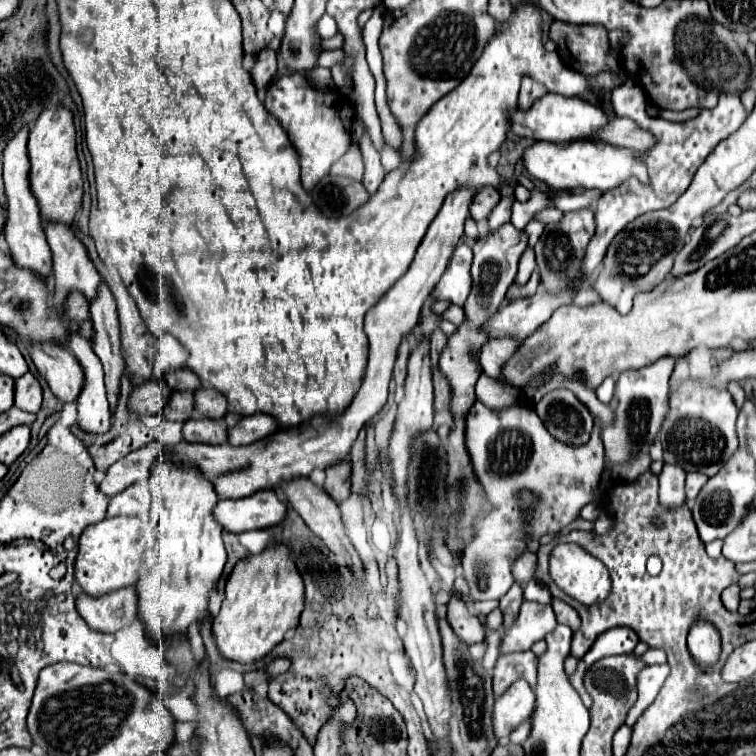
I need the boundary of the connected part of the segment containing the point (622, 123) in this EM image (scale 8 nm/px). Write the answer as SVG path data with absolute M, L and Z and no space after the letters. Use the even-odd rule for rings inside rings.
M627 117L613 119L613 123L609 123L605 131L601 131L599 139L605 143L613 143L617 147L631 149L631 151L647 151L655 143L651 133L639 129L639 125Z

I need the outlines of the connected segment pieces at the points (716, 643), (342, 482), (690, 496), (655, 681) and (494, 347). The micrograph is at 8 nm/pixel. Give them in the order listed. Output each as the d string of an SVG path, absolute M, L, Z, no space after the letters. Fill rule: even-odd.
M699 620L691 627L687 636L687 645L693 659L701 663L701 667L709 667L719 659L721 653L719 632L705 620Z
M343 459L333 467L325 469L325 491L339 503L351 495L351 461Z
M695 471L695 473L689 473L687 475L687 485L685 485L685 491L687 491L687 505L691 507L693 505L693 501L695 501L695 497L697 497L697 493L701 491L701 487L707 483L707 475L705 473L699 473L699 471Z
M663 663L663 665L647 665L637 675L637 691L639 691L639 697L637 697L637 703L631 707L631 711L627 715L627 721L625 721L629 727L655 701L659 689L663 685L663 681L667 679L667 673L669 673L669 667Z
M491 339L491 341L487 341L481 349L481 355L479 355L481 367L485 367L485 373L489 377L497 379L503 363L517 351L517 345L519 345L519 341L515 341L515 339Z

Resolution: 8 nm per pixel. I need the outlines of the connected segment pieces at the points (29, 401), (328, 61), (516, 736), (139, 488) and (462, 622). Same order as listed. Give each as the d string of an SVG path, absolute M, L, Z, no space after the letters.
M25 373L15 381L15 407L29 413L37 413L41 409L41 399L43 399L43 391L35 375Z
M339 49L339 51L323 51L323 53L319 55L319 61L317 61L317 63L319 63L319 67L331 69L333 65L341 63L343 57L345 57L345 51L343 51L343 49Z
M533 714L525 721L525 723L519 725L519 727L510 734L510 743L519 744L529 736L531 731L532 716Z
M133 483L125 491L121 491L121 493L111 497L107 515L109 517L133 515L133 517L143 519L143 517L147 517L149 505L151 505L151 495L149 495L147 487L141 485L141 483Z
M457 599L449 601L449 623L453 631L469 645L485 641L485 629L481 621L473 613L469 613L463 601L457 601Z

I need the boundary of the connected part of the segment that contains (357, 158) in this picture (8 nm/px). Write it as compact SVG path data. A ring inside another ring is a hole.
M353 141L349 145L349 151L331 167L331 175L343 175L343 177L351 177L355 181L363 179L363 161L361 161L361 151L357 147L357 143Z

